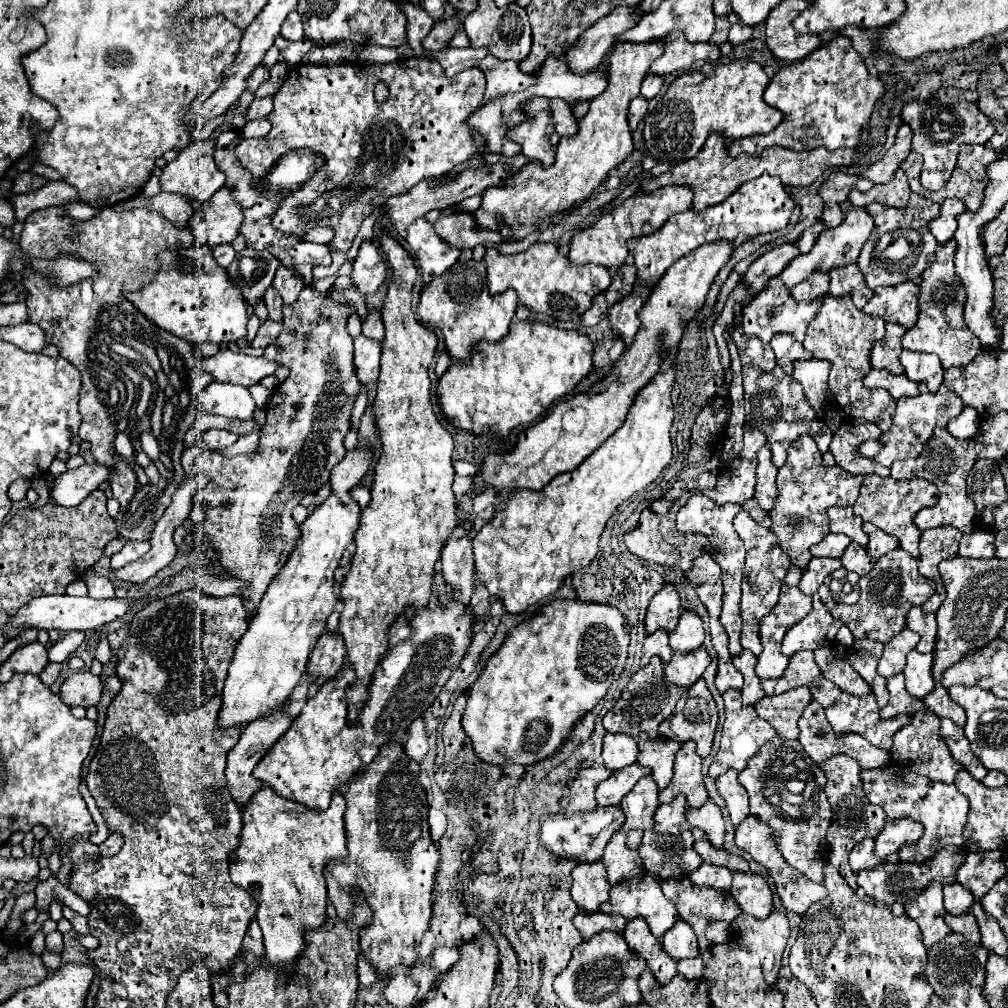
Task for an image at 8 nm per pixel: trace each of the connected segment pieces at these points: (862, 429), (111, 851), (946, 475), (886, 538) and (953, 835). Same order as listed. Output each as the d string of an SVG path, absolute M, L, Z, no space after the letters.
M844 419L838 431L834 433L830 453L836 457L838 467L852 475L876 473L888 477L890 475L888 467L882 467L874 459L860 457L856 453L856 445L866 439L880 439L880 429L874 423L864 423L864 419Z
M112 833L102 845L98 845L98 855L90 855L90 859L98 859L98 857L112 857L120 851L122 847L122 837L118 833Z
M946 429L936 431L936 435L932 439L940 439L940 445L932 445L924 455L920 455L924 459L920 459L922 461L920 473L916 471L916 475L928 475L928 479L940 491L940 501L934 507L926 507L926 509L918 511L914 517L914 523L920 531L932 529L932 527L942 527L942 525L954 525L962 533L972 533L976 511L974 511L974 503L966 497L966 475L972 469L974 459L978 455L978 451L982 451L982 447L974 439L956 439Z
M864 523L862 527L864 527L866 535L870 537L870 543L868 543L866 551L868 551L874 559L880 559L882 555L886 555L886 553L892 551L892 549L898 549L898 539L896 539L896 537L884 533L882 529L874 527L872 523Z
M892 765L862 771L862 789L872 805L878 805L886 811L888 819L910 817L924 825L924 835L914 845L900 847L900 861L908 863L928 863L944 847L964 847L964 825L968 815L968 797L956 791L956 785L944 785L930 781L926 775L912 771L900 771Z

